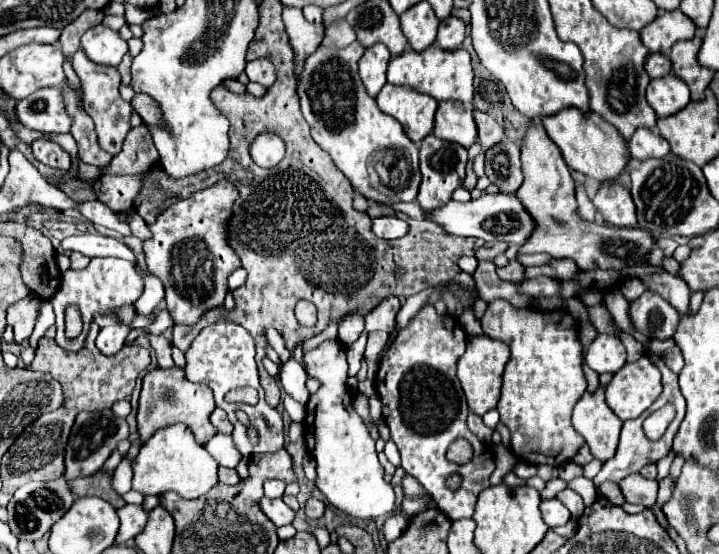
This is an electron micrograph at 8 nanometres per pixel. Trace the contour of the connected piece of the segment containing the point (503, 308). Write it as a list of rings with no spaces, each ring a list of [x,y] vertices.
[[[507,300],[489,302],[481,318],[483,334],[505,342],[511,350],[511,358],[505,366],[501,400],[497,404],[501,422],[511,432],[511,452],[529,464],[549,464],[559,468],[573,460],[579,448],[585,444],[583,436],[571,426],[571,410],[579,396],[585,392],[587,382],[581,368],[583,346],[579,342],[579,326],[569,312],[563,310],[535,310],[535,308],[515,308]]]

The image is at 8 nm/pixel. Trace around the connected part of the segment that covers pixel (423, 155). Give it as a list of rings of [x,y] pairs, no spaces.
[[[429,134],[419,146],[419,160],[421,160],[423,180],[421,180],[421,188],[417,194],[417,202],[421,204],[423,210],[431,212],[439,206],[445,206],[451,200],[453,190],[463,184],[465,166],[467,166],[467,150],[459,144],[443,142],[443,140],[435,138],[433,134]]]

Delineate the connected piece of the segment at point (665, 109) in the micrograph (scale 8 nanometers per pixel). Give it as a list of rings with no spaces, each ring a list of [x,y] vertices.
[[[675,74],[653,78],[647,86],[647,102],[657,118],[665,118],[683,110],[689,104],[689,88]]]

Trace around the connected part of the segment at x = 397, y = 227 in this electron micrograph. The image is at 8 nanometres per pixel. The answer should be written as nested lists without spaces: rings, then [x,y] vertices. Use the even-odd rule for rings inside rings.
[[[381,216],[373,220],[373,234],[377,238],[397,240],[397,238],[403,238],[407,232],[409,232],[407,222],[399,220],[397,216]]]

